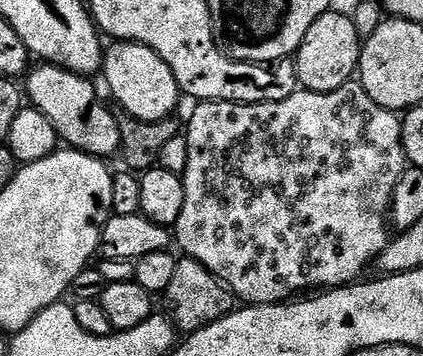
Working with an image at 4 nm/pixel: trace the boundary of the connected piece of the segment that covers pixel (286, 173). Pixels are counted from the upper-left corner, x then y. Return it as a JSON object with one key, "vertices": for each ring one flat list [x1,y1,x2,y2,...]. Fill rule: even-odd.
{"vertices":[[345,80,334,86,337,86,334,90,297,88,284,96,270,97,273,98,270,102,232,102,229,98,209,98,199,103,189,118,189,155,183,167,186,198,175,221,177,238,185,249,182,251,220,275,231,287,232,293,237,296,242,294,245,300,277,300,292,295,289,294,292,290,305,290,308,286,336,288,352,283,358,276,364,275,361,273,368,268,372,258,380,259,384,255,391,241,393,193,407,169,401,118,370,94,360,81]]}

